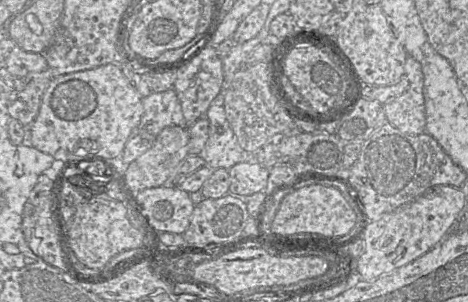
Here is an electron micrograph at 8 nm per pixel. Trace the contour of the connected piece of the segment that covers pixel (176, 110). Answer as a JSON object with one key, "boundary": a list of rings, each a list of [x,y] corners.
{"boundary":[[[174,89],[151,93],[142,98],[142,105],[141,120],[119,156],[119,161],[124,164],[130,164],[150,149],[166,127],[187,127],[181,103]]]}

